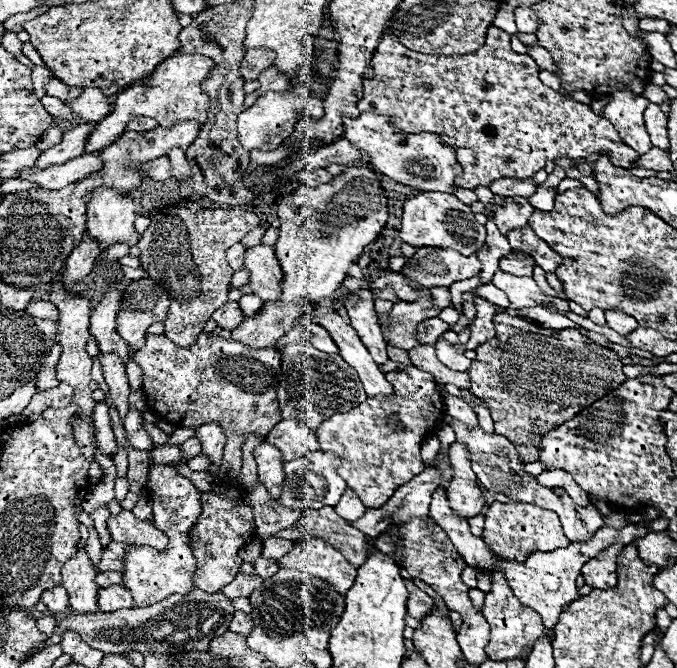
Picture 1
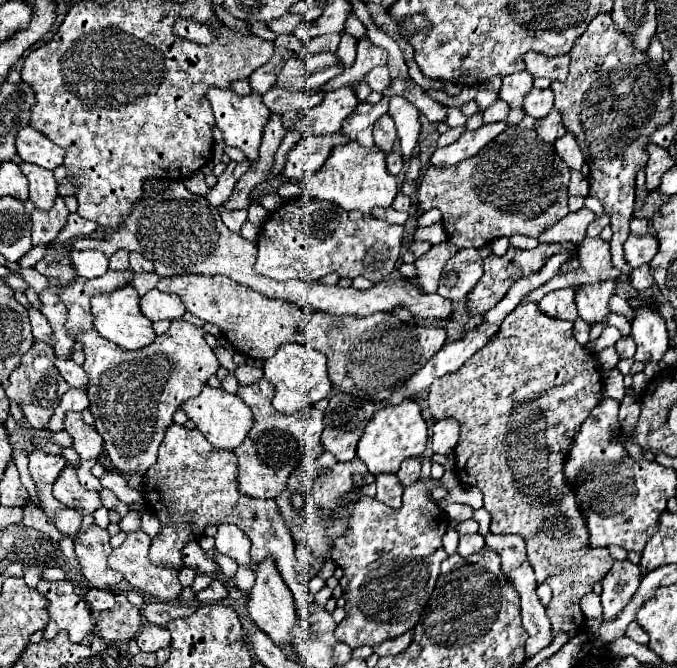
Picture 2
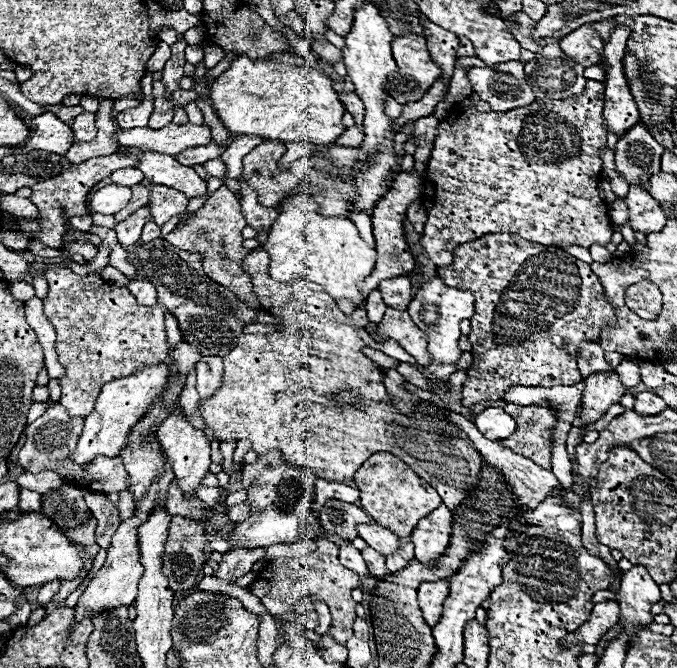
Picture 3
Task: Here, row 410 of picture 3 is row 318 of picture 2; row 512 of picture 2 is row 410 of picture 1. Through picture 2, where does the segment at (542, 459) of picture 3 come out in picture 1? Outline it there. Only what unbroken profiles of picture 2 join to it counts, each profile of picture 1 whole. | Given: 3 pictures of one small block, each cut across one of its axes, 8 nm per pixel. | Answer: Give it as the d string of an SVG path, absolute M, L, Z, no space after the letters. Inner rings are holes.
M494 314L494 328L496 336L476 348L476 358L472 360L468 376L472 382L472 392L488 404L496 432L506 436L516 446L522 462L538 460L540 444L530 442L540 440L544 432L550 432L552 428L564 424L564 420L570 420L586 406L592 406L596 400L600 400L604 394L612 392L626 380L626 376L622 374L620 356L608 348L594 344L574 328L550 330L520 316L512 318L508 314Z

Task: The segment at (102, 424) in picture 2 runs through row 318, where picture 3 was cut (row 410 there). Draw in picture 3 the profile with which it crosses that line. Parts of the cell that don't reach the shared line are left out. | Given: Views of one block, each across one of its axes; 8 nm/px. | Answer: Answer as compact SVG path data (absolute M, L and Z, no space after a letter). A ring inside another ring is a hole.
M52 268L44 272L48 280L48 298L44 300L44 314L56 328L56 352L58 360L66 370L66 376L60 380L62 398L60 404L68 410L70 416L86 418L96 404L100 388L114 378L128 376L140 366L162 364L168 356L166 332L164 332L164 308L160 306L140 306L128 288L118 288L104 282L98 276L76 276L68 268ZM180 410L180 412L172 412L160 424L156 436L158 436L158 442L162 444L164 452L170 456L170 462L172 462L180 490L194 494L194 490L200 486L200 482L202 482L202 478L204 478L204 474L208 472L208 466L210 466L210 442L206 440L204 432L200 428L194 428L188 422L184 410Z

